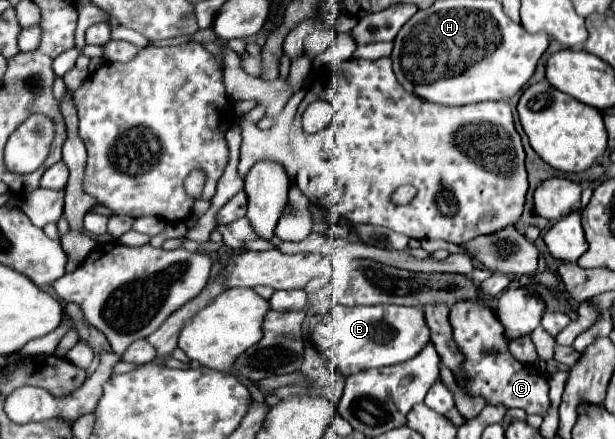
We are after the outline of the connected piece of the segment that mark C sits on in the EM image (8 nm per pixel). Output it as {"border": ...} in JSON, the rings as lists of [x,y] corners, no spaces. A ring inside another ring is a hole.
{"border":[[[461,301],[459,305],[451,305],[449,323],[453,329],[453,341],[457,349],[463,353],[461,363],[461,381],[457,381],[459,389],[469,395],[481,395],[487,405],[503,405],[507,409],[525,409],[527,415],[541,415],[545,417],[551,401],[549,401],[549,383],[547,379],[535,371],[535,365],[517,361],[509,351],[509,337],[505,335],[503,325],[493,317],[489,309],[475,305],[473,301]],[[489,349],[495,349],[495,355],[487,355]]]}

